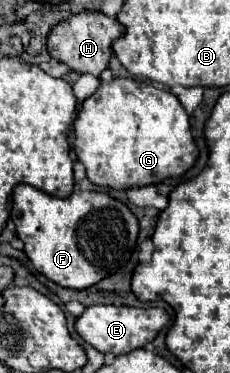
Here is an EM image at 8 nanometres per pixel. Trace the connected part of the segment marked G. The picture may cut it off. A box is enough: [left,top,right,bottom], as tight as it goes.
[73,78,199,190]

